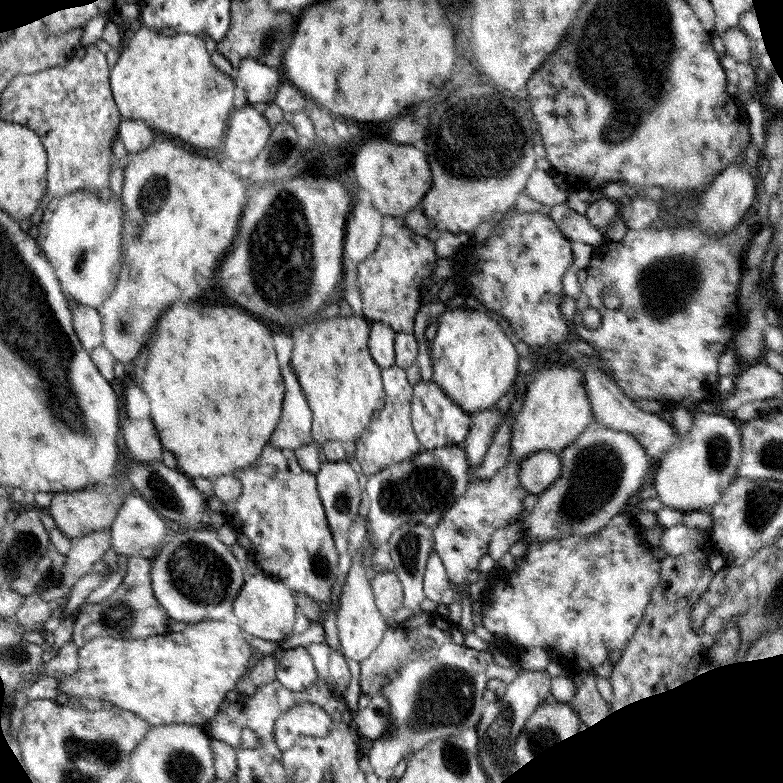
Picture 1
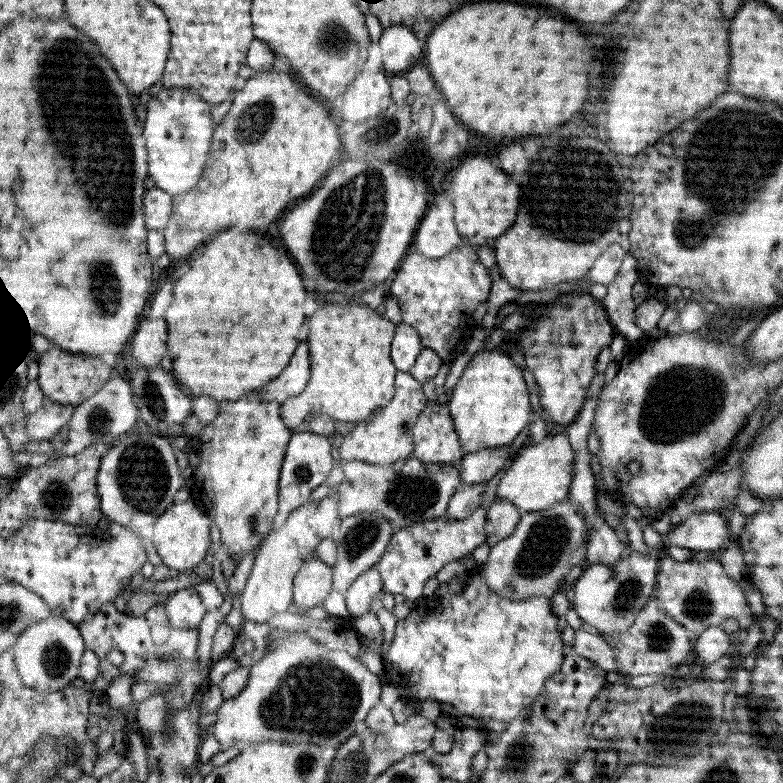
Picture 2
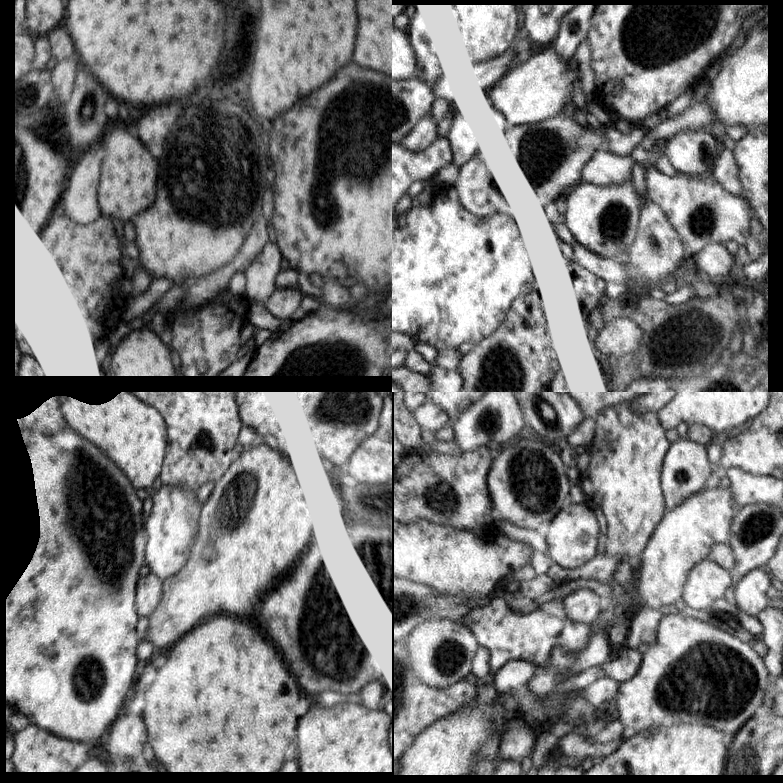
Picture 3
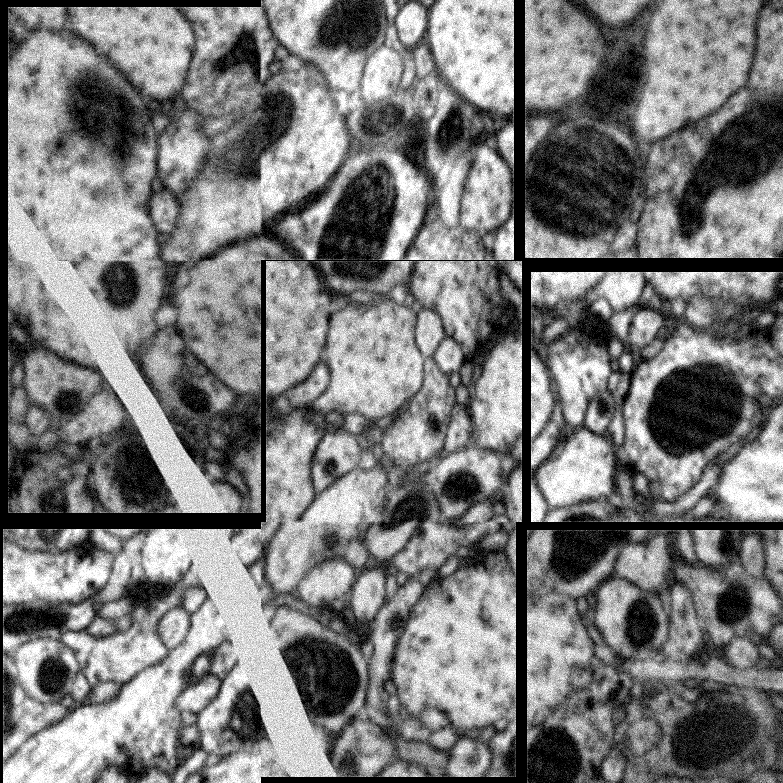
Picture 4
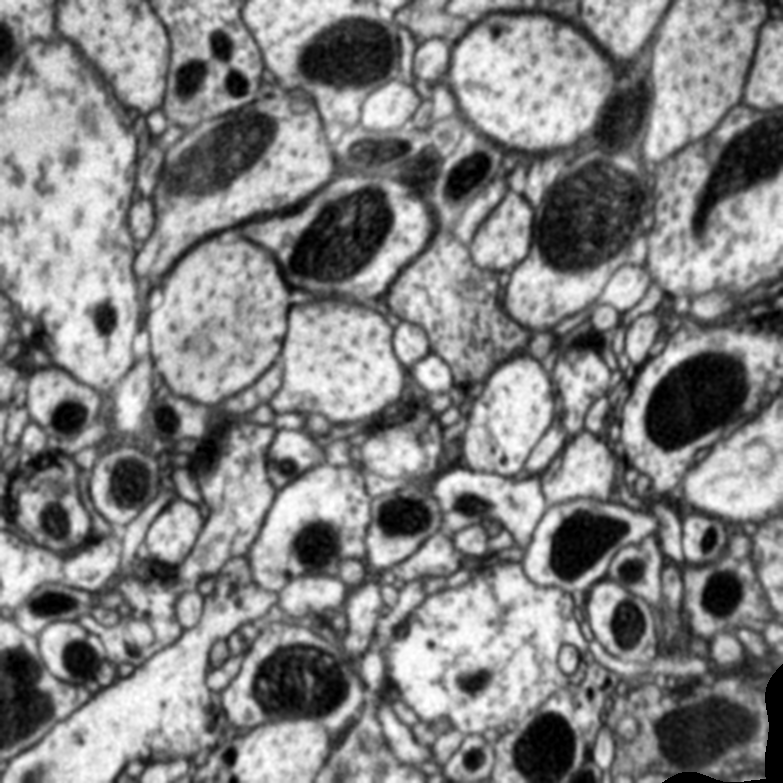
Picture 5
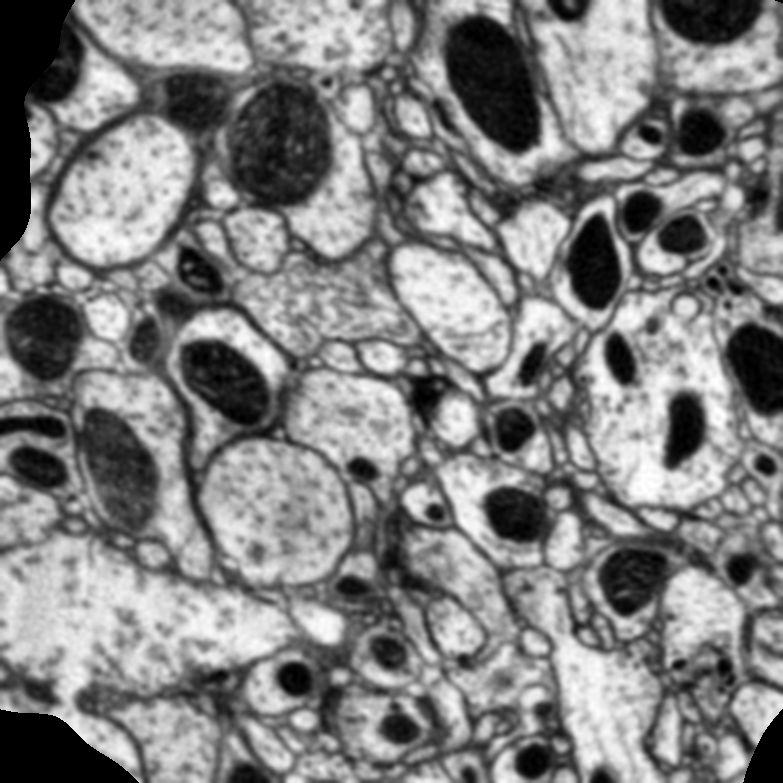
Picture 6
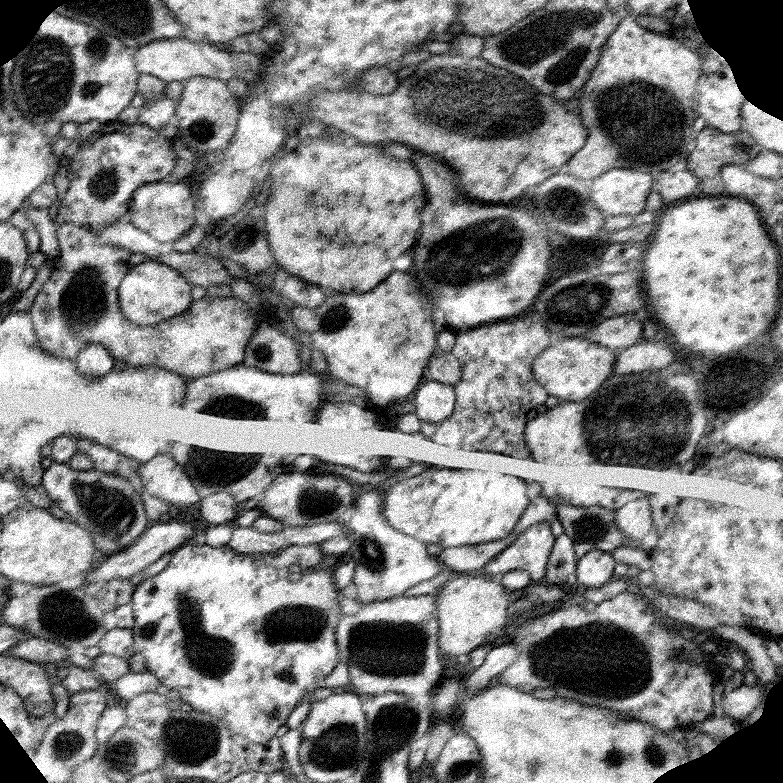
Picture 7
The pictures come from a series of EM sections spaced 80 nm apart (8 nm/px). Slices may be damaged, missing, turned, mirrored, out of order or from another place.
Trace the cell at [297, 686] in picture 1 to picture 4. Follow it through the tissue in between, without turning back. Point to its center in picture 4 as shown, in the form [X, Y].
[173, 628]

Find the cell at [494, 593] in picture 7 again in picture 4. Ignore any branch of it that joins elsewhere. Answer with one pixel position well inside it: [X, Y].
[587, 470]

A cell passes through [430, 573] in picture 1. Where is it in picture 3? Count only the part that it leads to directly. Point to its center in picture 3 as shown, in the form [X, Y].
[751, 599]

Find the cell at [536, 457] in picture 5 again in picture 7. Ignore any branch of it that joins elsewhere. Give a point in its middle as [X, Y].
[472, 559]

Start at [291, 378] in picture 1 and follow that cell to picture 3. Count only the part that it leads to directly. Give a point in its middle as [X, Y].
[663, 393]

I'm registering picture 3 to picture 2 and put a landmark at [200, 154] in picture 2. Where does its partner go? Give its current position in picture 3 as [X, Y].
[193, 533]

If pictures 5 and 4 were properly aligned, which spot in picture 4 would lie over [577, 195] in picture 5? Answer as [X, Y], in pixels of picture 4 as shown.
[568, 164]

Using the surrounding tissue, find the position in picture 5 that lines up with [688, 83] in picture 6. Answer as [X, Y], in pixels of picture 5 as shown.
[776, 555]

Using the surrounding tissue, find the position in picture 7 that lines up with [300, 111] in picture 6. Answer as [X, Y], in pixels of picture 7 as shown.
[653, 449]

